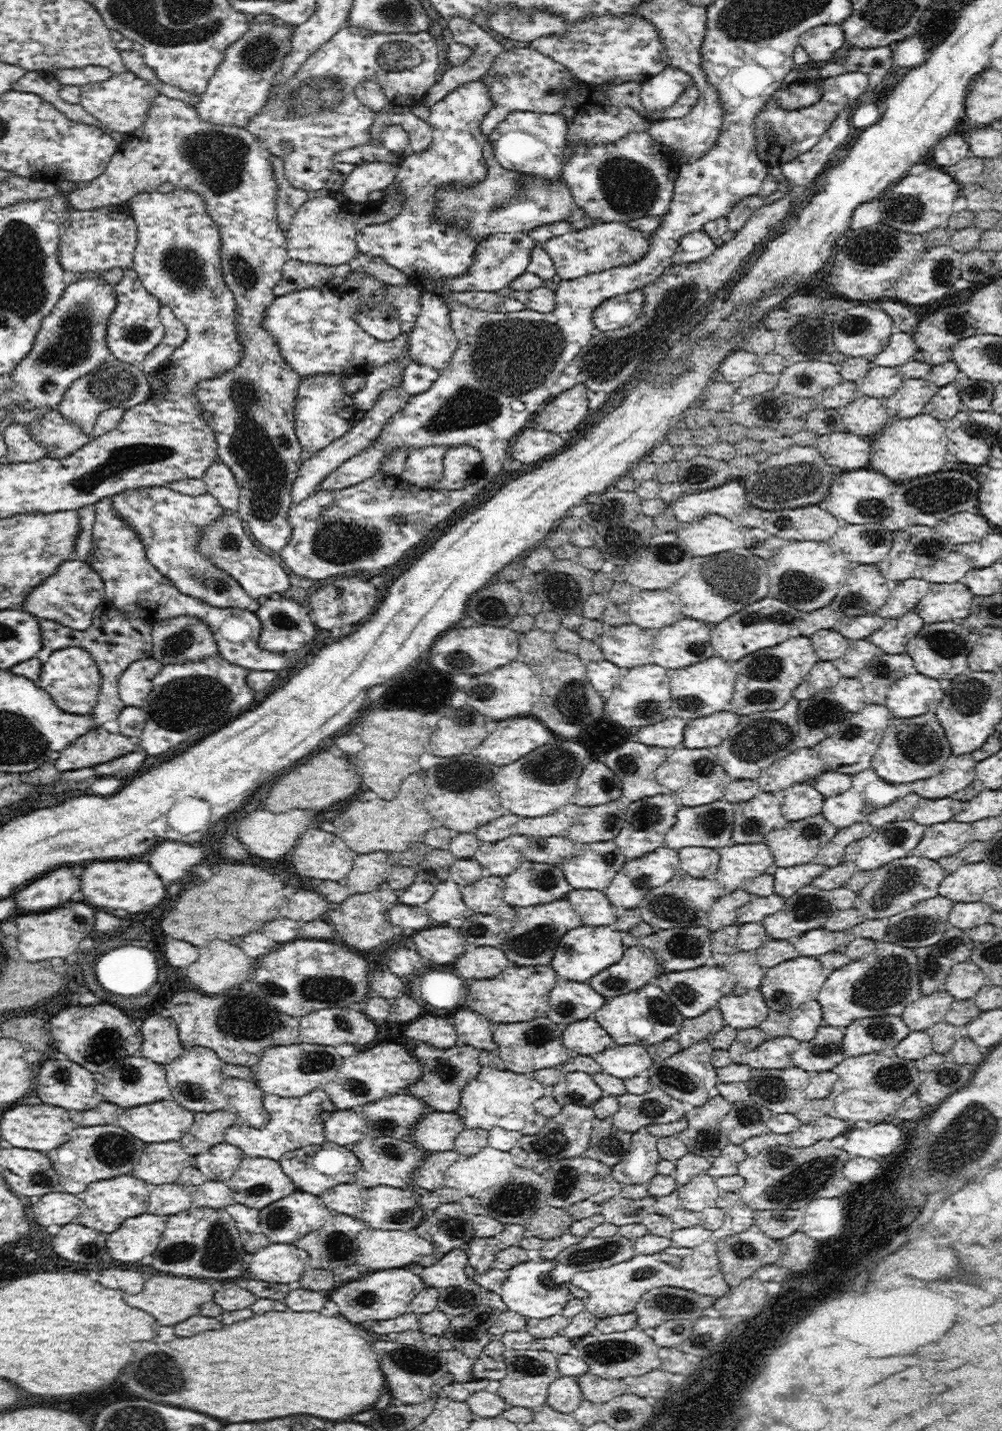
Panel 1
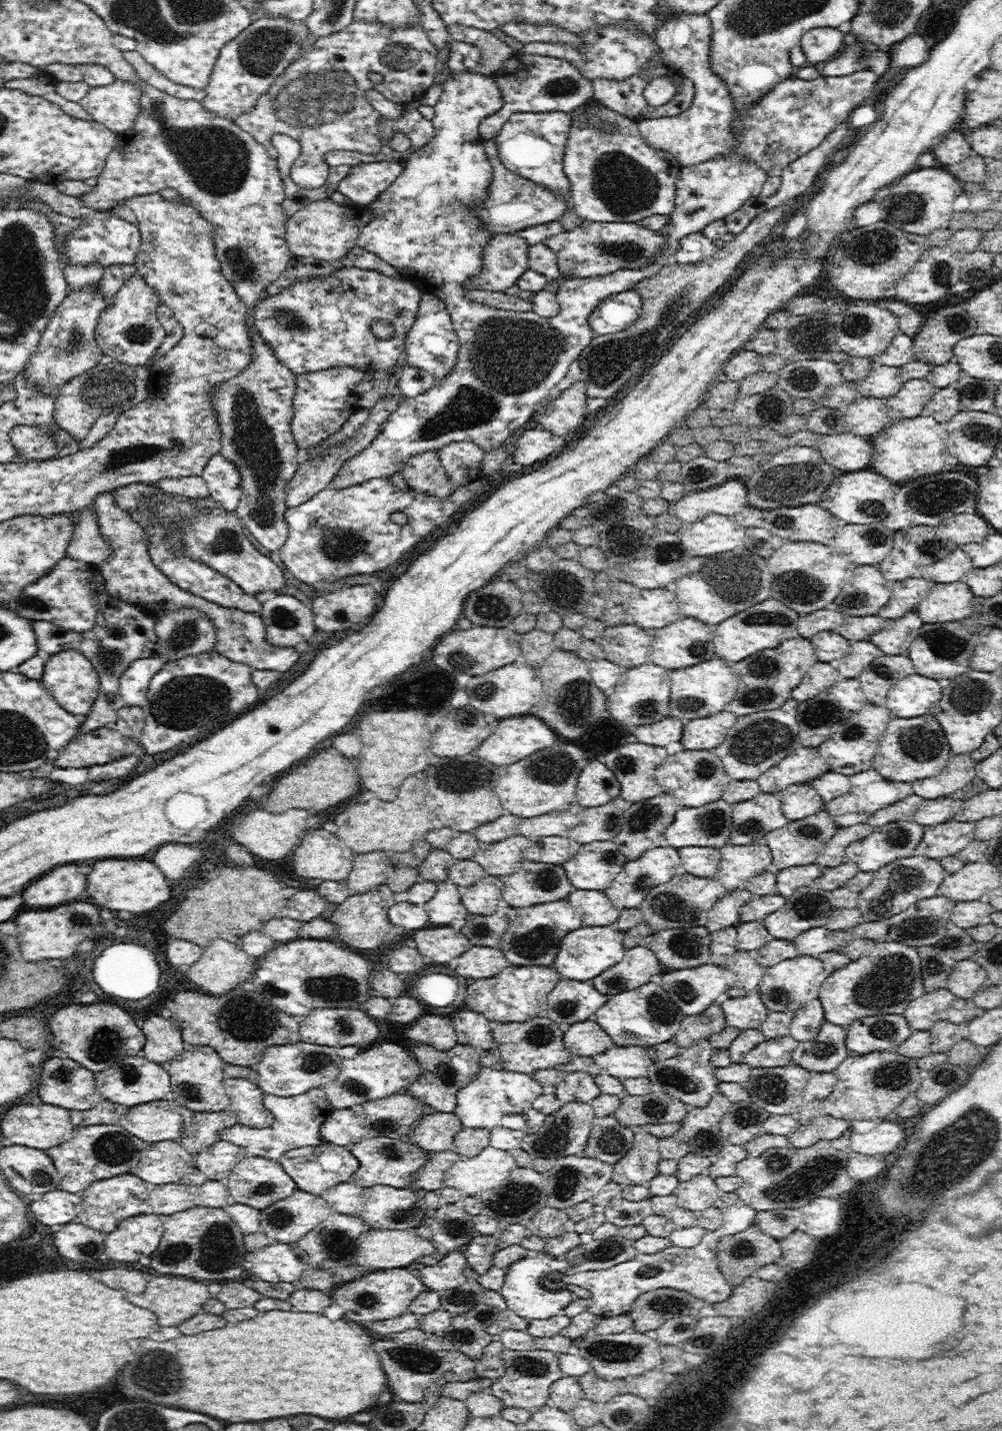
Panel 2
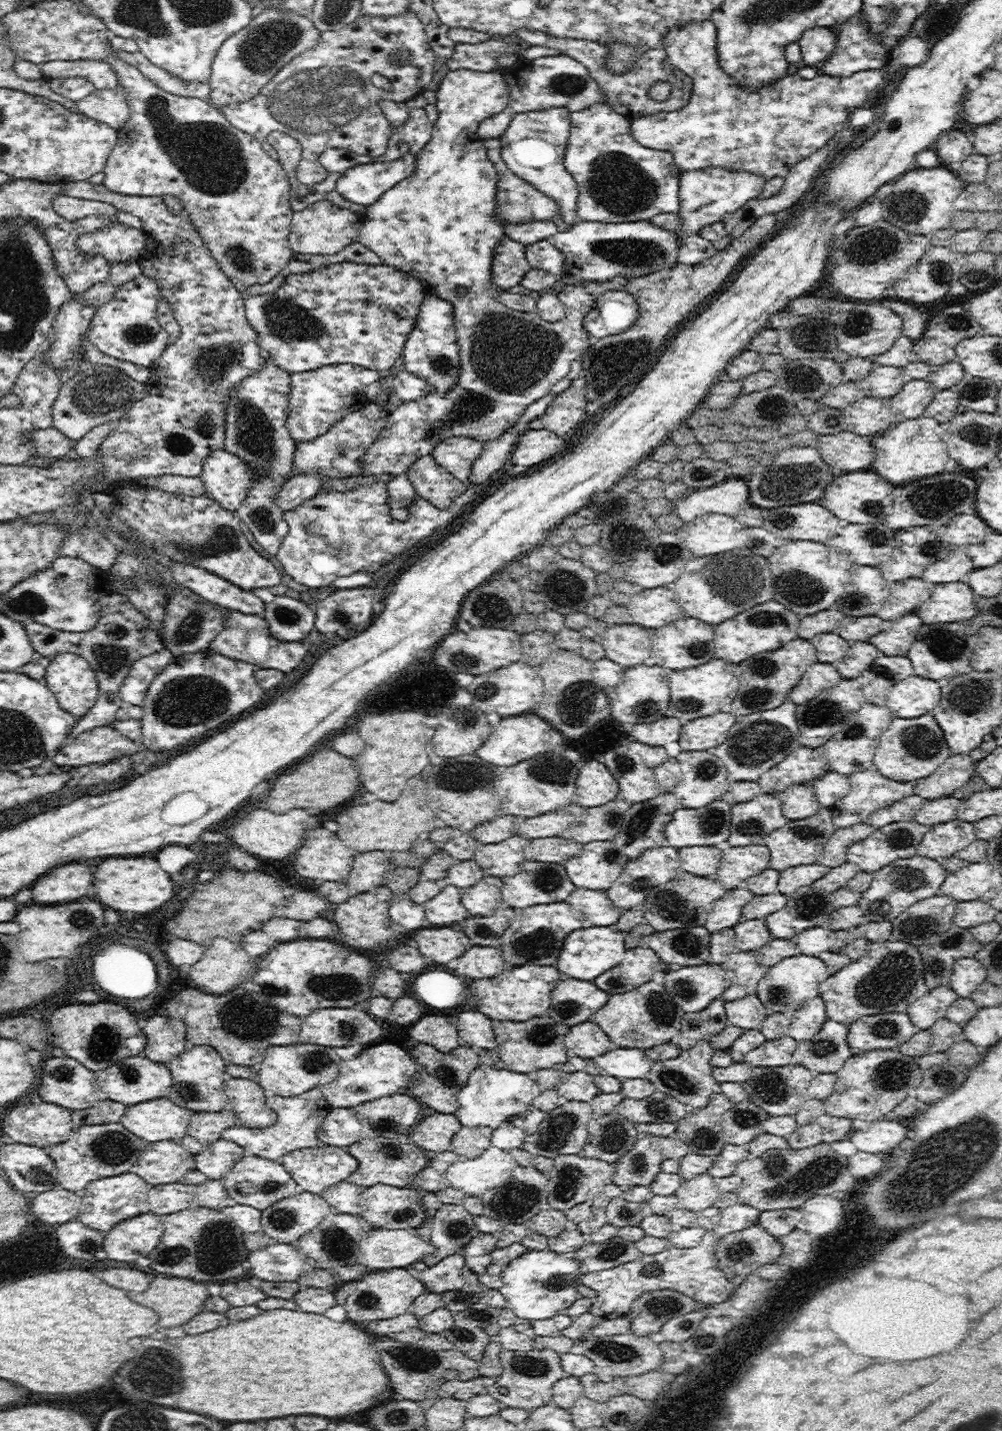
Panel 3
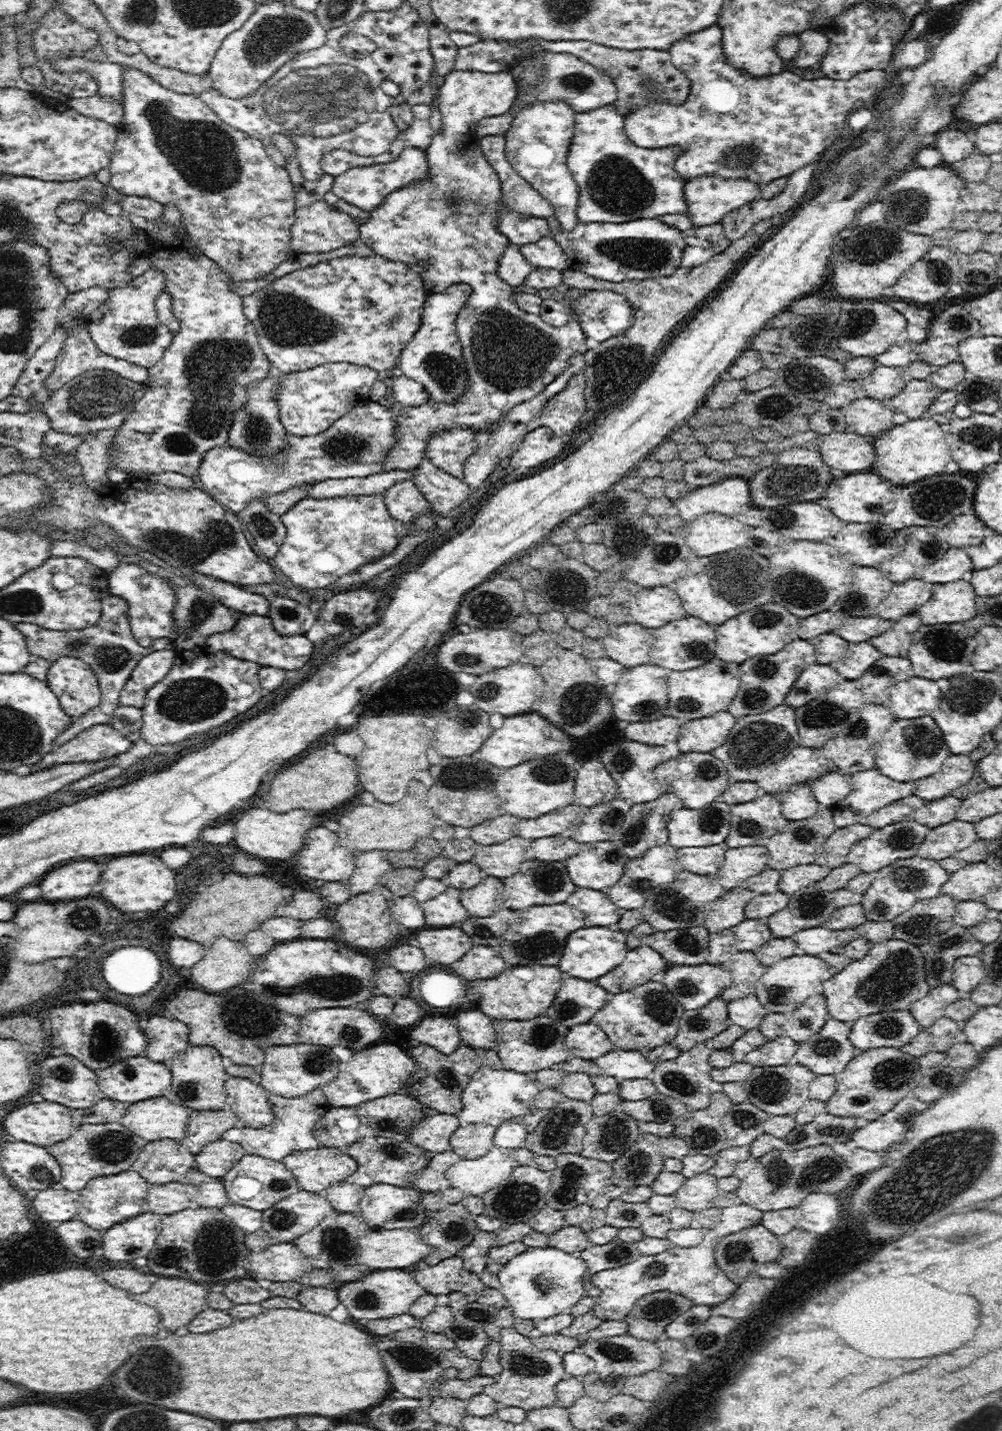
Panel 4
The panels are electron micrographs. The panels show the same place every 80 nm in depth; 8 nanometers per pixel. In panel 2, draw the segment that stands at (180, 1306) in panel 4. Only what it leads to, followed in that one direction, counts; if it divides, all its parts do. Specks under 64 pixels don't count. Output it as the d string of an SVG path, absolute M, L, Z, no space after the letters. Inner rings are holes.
M170 1274L162 1277L149 1277L144 1292L136 1294L128 1291L125 1296L126 1299L130 1300L130 1303L154 1312L158 1325L178 1327L182 1322L186 1322L192 1316L201 1313L203 1304L212 1298L208 1291L208 1285L209 1282L207 1281L187 1279L186 1277Z

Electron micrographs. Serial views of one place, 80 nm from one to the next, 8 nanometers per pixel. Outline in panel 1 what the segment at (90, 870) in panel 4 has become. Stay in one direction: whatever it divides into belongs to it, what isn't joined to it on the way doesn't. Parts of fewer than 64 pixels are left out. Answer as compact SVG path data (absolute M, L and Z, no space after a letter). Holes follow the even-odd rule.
M60 868L26 886L14 898L22 912L42 912L66 904L74 892L80 892L80 876L74 876L70 868Z

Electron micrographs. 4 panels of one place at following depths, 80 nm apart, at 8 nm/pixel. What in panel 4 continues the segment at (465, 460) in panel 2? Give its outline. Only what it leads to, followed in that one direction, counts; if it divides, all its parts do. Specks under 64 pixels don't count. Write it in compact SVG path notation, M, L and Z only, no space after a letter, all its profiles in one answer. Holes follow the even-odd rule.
M468 427L435 432L428 440L425 458L448 474L463 478L465 460L477 447L477 434Z

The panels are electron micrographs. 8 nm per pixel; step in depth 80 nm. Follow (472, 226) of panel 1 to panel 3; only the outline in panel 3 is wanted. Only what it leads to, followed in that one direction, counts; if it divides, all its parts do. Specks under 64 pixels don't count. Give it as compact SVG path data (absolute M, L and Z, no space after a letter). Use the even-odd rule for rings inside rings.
M499 138L485 139L485 147L487 148L487 155L494 164L495 170L498 174L498 184L496 184L496 210L494 210L494 217L504 226L510 223L525 223L530 221L548 220L550 218L557 218L559 215L559 206L555 200L534 188L530 183L522 180L511 172L504 159L501 157L500 148L501 140Z

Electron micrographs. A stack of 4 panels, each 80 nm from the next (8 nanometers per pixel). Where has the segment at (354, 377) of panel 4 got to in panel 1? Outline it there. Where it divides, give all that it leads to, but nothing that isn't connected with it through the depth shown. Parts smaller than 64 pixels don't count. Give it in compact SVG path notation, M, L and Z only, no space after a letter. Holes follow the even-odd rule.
M323 374L301 379L294 405L295 433L306 452L318 452L333 440L340 438L355 423L354 416L360 408L354 404L352 394L344 391L344 380L349 375Z

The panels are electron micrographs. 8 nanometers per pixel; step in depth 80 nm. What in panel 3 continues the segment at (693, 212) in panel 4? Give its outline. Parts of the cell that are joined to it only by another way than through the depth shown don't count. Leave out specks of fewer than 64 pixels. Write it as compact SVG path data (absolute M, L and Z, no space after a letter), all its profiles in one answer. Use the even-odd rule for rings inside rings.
M709 167L698 171L680 172L680 233L698 233L701 228L722 221L725 215L736 212L762 194L764 177L744 171Z

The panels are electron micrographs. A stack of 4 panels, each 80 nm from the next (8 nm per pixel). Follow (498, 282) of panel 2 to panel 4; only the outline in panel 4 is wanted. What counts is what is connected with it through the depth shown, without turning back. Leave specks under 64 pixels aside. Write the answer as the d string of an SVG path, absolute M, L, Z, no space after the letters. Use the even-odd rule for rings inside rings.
M509 243L504 254L498 260L497 273L498 277L504 280L507 285L516 287L524 283L532 269L533 266L520 252L520 247Z

